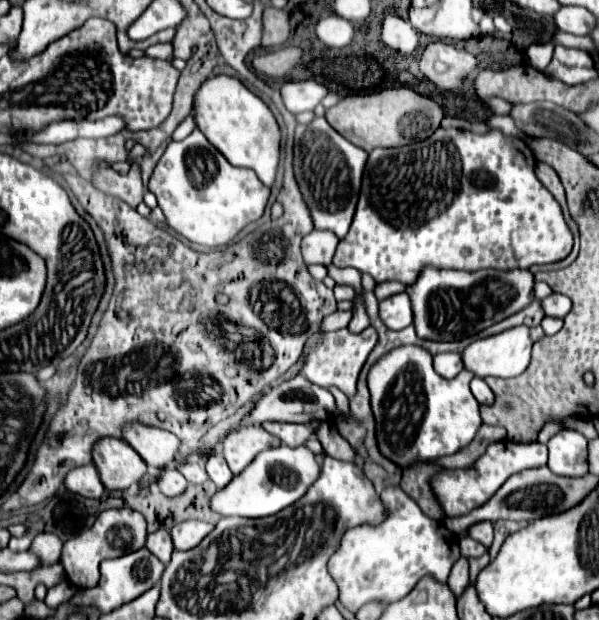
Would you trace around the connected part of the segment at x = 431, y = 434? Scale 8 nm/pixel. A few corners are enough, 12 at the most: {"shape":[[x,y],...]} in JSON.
{"shape":[[422,346],[368,372],[380,452],[404,468],[468,446],[470,370],[438,376]]}

